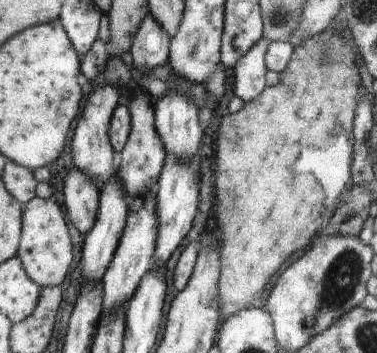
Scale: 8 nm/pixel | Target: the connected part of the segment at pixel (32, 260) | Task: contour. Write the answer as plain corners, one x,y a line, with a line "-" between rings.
32,199
25,204
24,235
21,238
20,253
16,256
22,261
26,274
40,287
61,286
73,261
72,241
67,217
56,201

